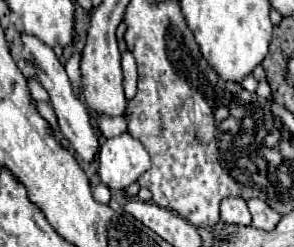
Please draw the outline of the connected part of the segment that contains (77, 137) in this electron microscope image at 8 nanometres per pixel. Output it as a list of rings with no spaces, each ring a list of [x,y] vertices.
[[[23,32],[21,36],[23,40],[23,50],[21,50],[21,58],[25,60],[31,60],[35,66],[37,66],[37,76],[39,76],[39,82],[43,84],[43,88],[49,92],[51,96],[51,104],[55,108],[55,114],[59,118],[59,126],[61,126],[61,132],[63,136],[69,140],[73,152],[85,160],[85,162],[93,162],[95,156],[97,156],[97,148],[99,148],[99,136],[97,136],[97,130],[91,122],[91,116],[89,116],[89,110],[83,106],[81,100],[75,98],[73,90],[71,90],[71,82],[67,78],[67,72],[63,68],[63,64],[59,62],[59,58],[55,56],[53,48],[49,48],[47,44],[43,44],[41,40],[37,40],[35,36],[29,36]]]

